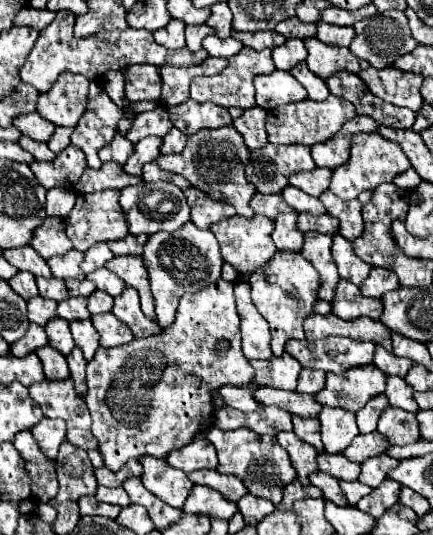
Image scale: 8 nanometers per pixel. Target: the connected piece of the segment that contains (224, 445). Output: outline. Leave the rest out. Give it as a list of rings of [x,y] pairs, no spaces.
[[[212,427],[204,433],[210,443],[218,451],[218,471],[228,473],[228,475],[238,475],[248,491],[256,497],[264,497],[272,501],[274,505],[280,503],[282,499],[282,489],[286,483],[296,479],[296,469],[288,459],[288,453],[276,443],[274,435],[258,435],[256,431],[248,427],[240,427],[234,431],[222,431],[218,427]]]

